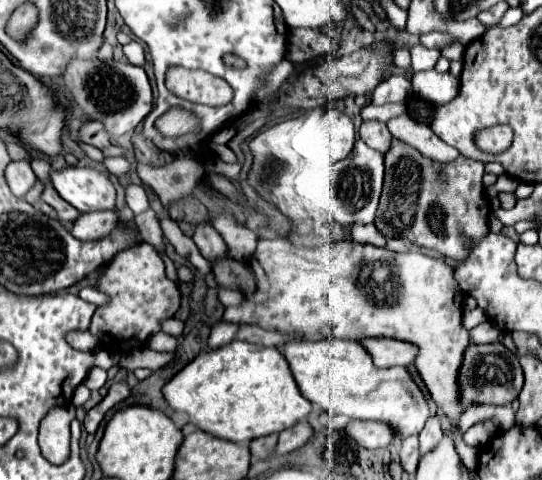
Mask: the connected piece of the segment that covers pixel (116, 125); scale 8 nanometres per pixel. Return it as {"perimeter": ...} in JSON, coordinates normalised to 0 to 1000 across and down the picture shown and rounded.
{"perimeter":[[[131,123],[124,131],[120,152],[113,156],[124,190],[135,210],[149,223],[161,248],[186,252],[205,290],[220,290],[231,277],[249,273],[249,265],[268,248],[268,240],[282,223],[282,185],[264,148],[264,140],[249,140],[227,127],[186,127],[172,123]]]}

